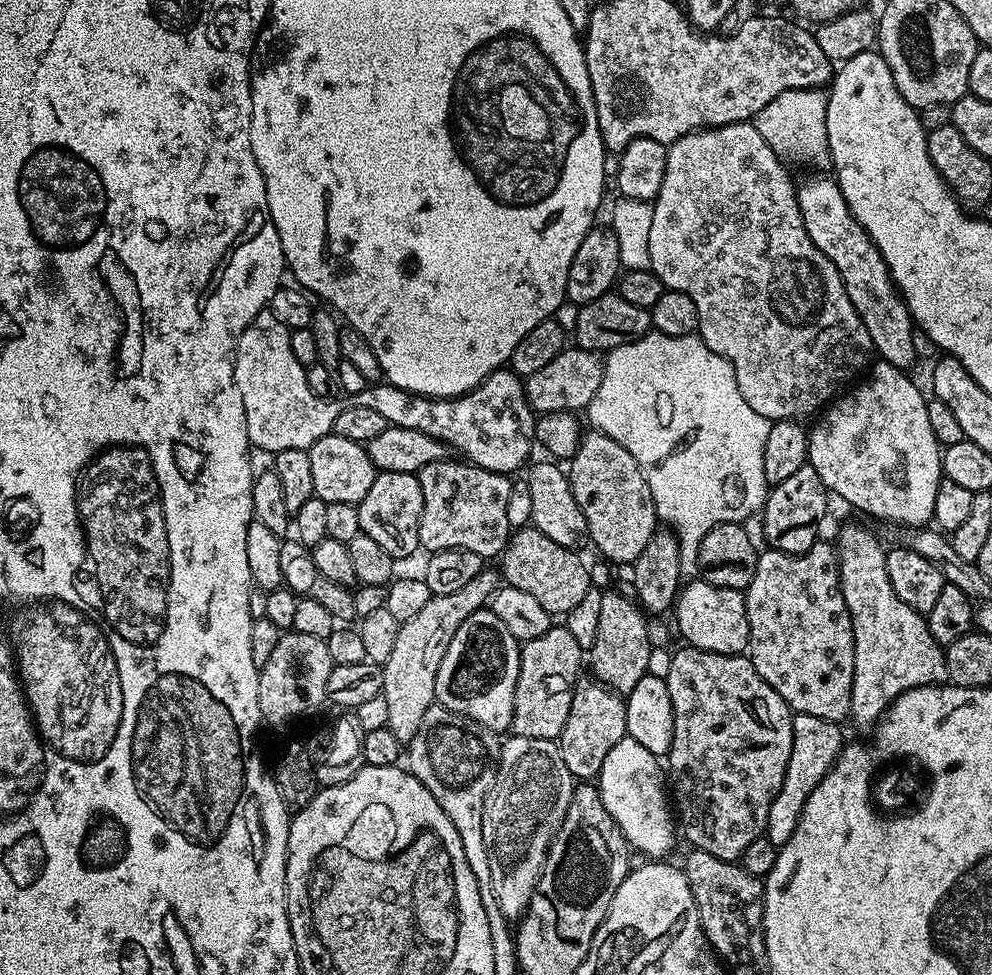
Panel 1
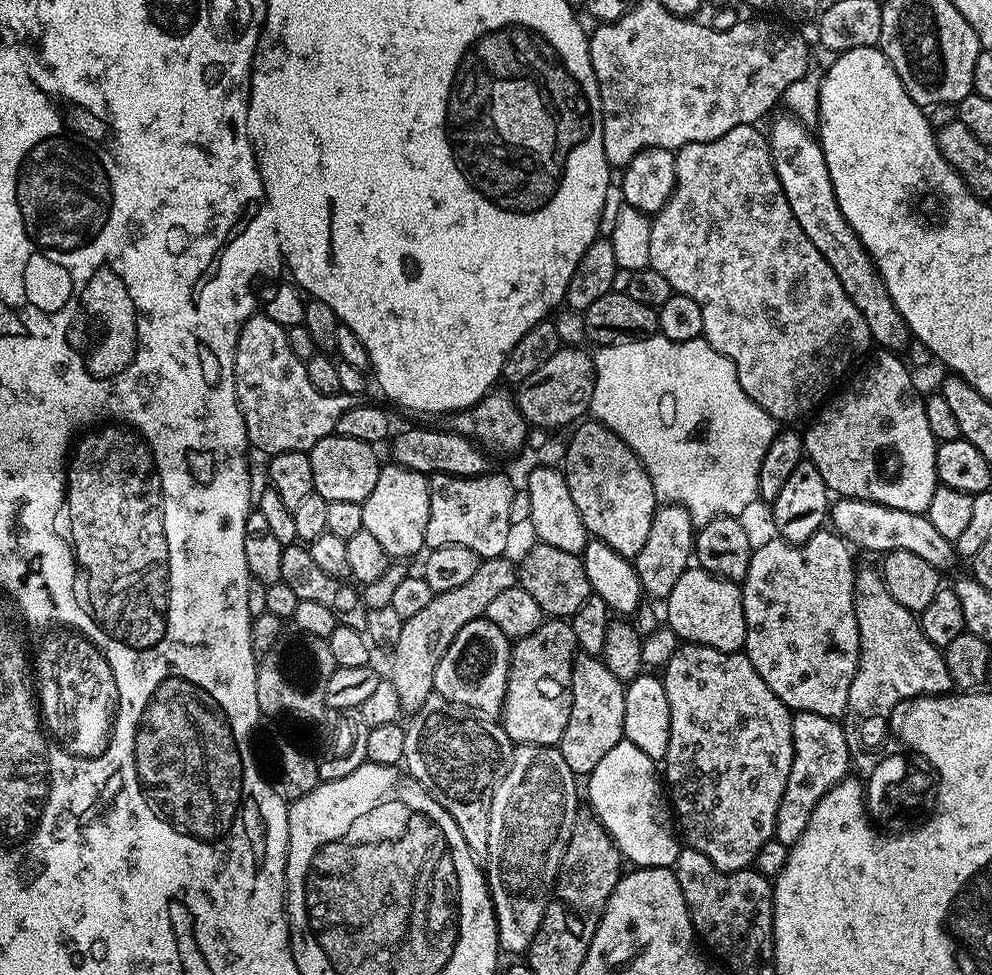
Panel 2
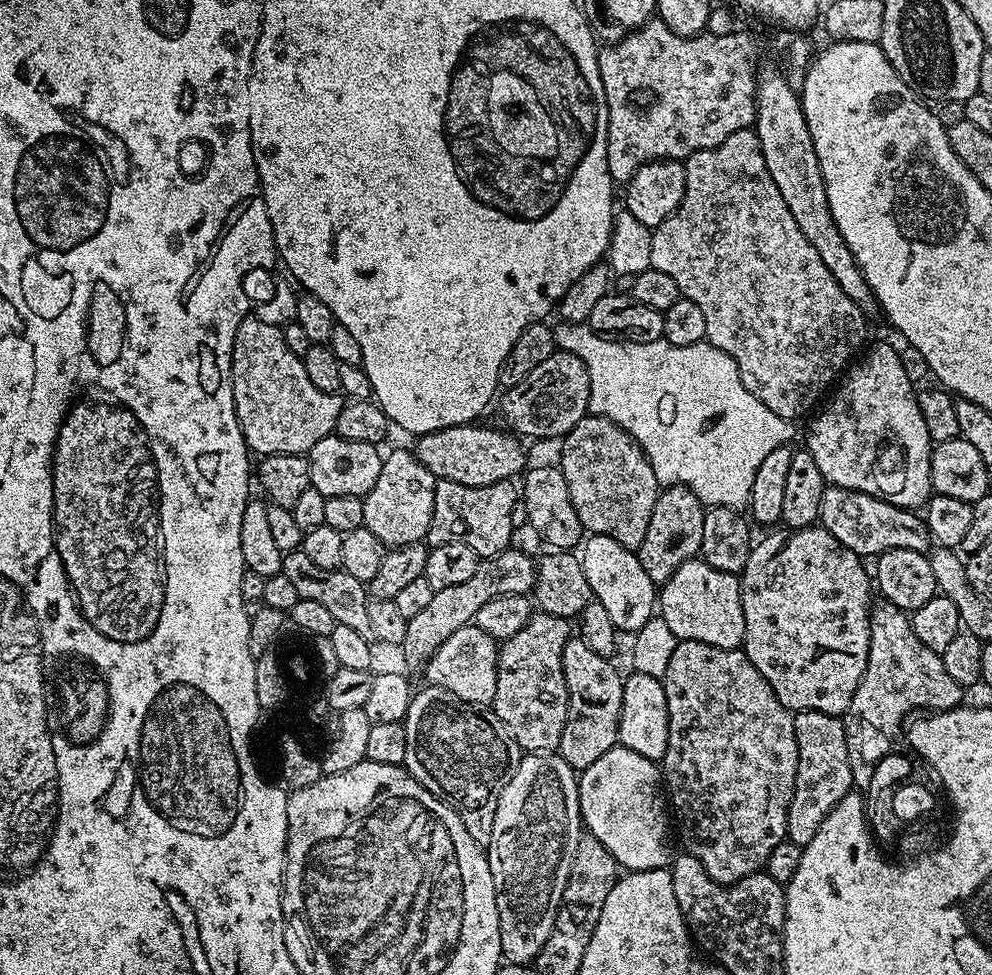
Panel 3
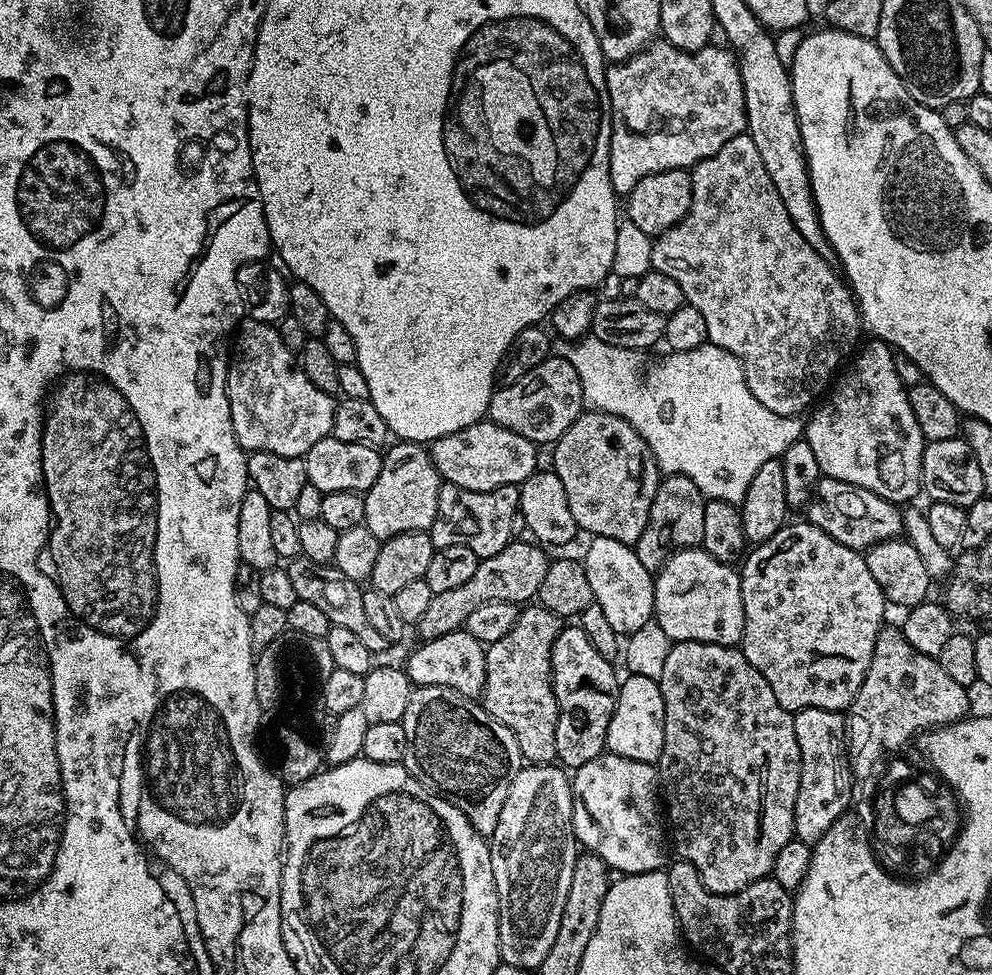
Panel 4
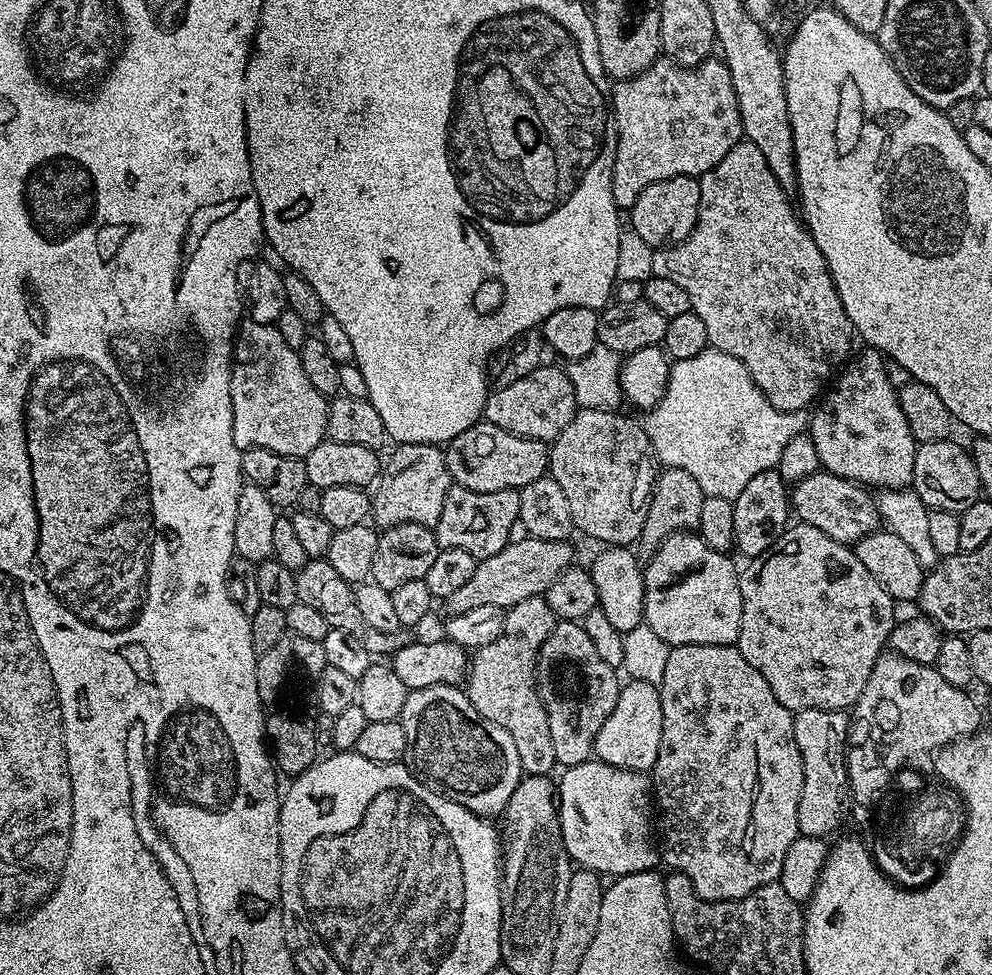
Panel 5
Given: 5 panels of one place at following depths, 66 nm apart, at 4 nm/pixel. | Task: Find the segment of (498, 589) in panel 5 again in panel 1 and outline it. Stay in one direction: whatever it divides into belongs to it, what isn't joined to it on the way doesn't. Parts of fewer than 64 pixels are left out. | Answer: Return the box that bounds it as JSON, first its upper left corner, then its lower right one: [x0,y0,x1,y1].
[383,570,498,742]

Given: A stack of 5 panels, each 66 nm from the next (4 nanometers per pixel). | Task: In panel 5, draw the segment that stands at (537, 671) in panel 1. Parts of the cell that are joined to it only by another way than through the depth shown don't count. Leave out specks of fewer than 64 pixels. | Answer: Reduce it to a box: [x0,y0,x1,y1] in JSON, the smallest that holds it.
[466,596,558,776]

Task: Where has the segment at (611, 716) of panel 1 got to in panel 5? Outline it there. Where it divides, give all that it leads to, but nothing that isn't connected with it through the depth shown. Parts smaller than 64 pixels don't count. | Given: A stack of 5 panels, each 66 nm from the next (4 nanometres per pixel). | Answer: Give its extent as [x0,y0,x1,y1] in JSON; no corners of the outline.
[536,620,622,768]

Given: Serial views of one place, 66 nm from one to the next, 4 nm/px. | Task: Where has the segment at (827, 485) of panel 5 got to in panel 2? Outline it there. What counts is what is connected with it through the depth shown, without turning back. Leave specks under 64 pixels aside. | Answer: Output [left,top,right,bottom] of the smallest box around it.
[829,497,958,572]

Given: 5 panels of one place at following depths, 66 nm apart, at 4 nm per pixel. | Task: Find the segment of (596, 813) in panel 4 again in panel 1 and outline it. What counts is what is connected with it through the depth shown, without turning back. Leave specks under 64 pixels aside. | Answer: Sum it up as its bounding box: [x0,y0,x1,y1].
[598,735,678,858]

